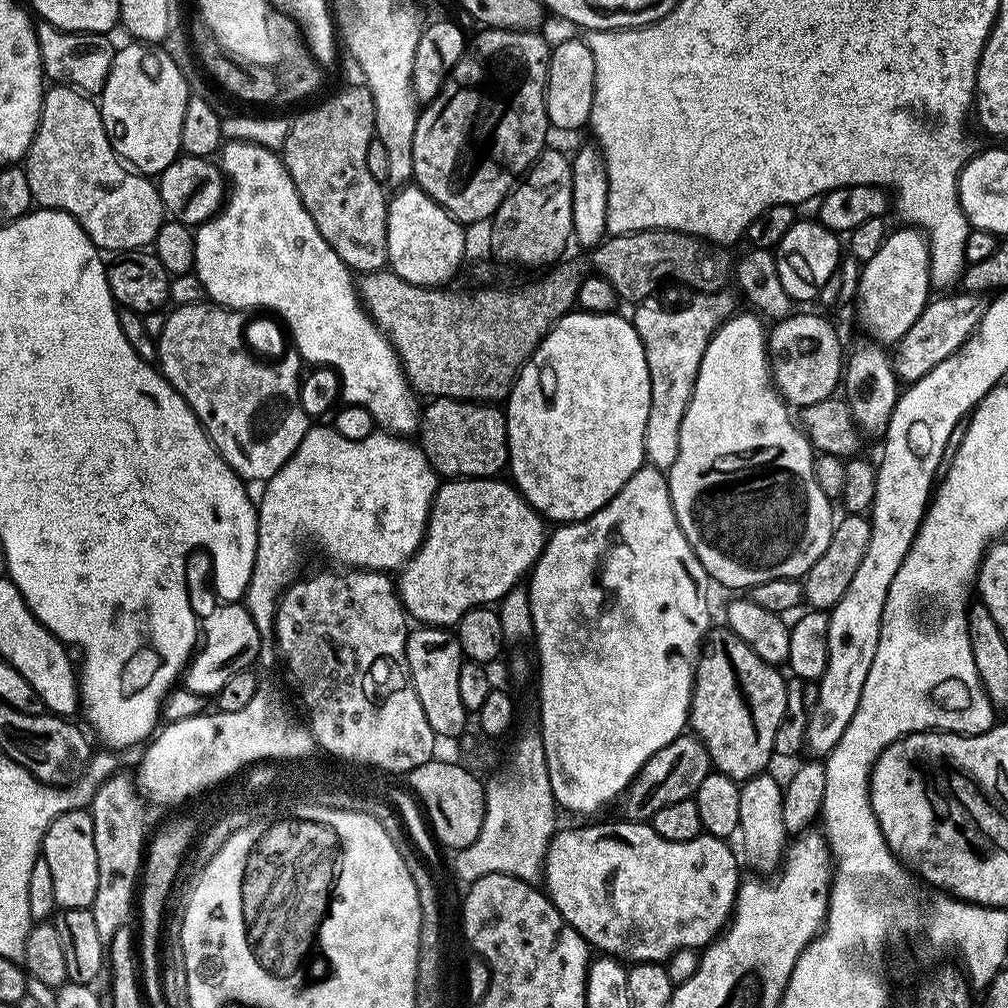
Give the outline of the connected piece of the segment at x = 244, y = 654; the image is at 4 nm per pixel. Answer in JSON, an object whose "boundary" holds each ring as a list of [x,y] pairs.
{"boundary":[[[224,602],[208,617],[202,620],[202,639],[182,677],[183,687],[192,692],[202,694],[205,698],[215,697],[222,686],[238,670],[252,668],[256,664],[256,655],[260,649],[258,626],[254,626],[254,618],[250,618],[248,609],[240,602]]]}

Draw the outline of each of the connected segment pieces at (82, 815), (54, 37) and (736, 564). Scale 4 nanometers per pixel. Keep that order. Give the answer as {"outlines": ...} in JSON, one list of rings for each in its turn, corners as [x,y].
{"outlines":[[[[76,808],[72,812],[64,812],[50,822],[44,835],[42,858],[46,866],[50,866],[50,874],[54,878],[54,898],[61,909],[91,909],[94,894],[98,891],[98,853],[94,850],[94,822],[91,811]]],[[[36,24],[38,50],[42,54],[44,75],[53,85],[74,88],[85,94],[98,94],[104,88],[110,74],[110,66],[116,57],[117,45],[99,32],[67,32],[52,24]]],[[[737,311],[729,320],[724,321],[720,329],[708,339],[706,354],[702,354],[702,362],[698,366],[698,378],[694,382],[692,397],[680,423],[678,458],[674,462],[674,466],[667,469],[666,472],[674,514],[678,518],[682,534],[686,534],[698,562],[702,562],[702,566],[715,583],[717,580],[724,588],[744,588],[744,590],[750,590],[755,584],[770,582],[774,578],[795,580],[804,577],[810,570],[810,566],[814,566],[814,562],[818,562],[818,558],[822,558],[822,550],[826,550],[826,546],[830,546],[834,527],[834,515],[832,516],[834,504],[824,493],[816,477],[816,456],[813,446],[808,441],[808,435],[794,419],[789,405],[785,404],[773,381],[772,366],[768,359],[768,332],[765,321],[755,311],[747,311]]]]}

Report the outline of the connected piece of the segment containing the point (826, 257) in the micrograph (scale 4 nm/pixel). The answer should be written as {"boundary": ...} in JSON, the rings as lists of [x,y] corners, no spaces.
{"boundary":[[[800,218],[790,226],[790,230],[786,230],[782,242],[774,249],[774,255],[782,287],[793,302],[815,301],[819,297],[822,286],[826,286],[827,280],[841,267],[840,248],[842,252],[841,237],[822,226],[819,219]]]}

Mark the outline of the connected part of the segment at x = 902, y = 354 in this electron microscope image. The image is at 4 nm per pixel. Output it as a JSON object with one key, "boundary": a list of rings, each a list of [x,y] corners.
{"boundary":[[[957,291],[957,296],[940,296],[933,299],[922,310],[918,322],[906,330],[906,334],[894,345],[891,353],[892,369],[901,381],[920,380],[938,362],[946,362],[950,354],[954,354],[972,336],[972,331],[980,324],[982,314],[986,310],[988,300],[983,295]]]}

